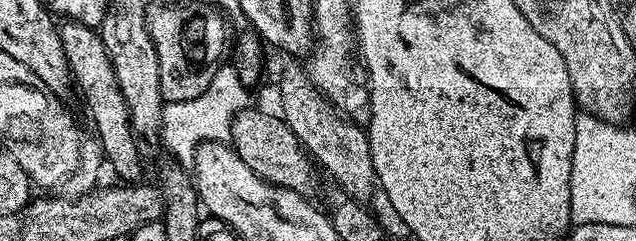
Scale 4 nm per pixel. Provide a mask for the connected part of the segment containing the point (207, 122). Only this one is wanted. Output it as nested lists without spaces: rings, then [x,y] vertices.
[[[232,65],[218,68],[215,77],[204,93],[190,101],[166,103],[162,109],[160,141],[175,162],[188,165],[193,162],[195,149],[206,142],[227,142],[230,137],[231,121],[239,111],[248,106],[247,84],[239,78]]]

